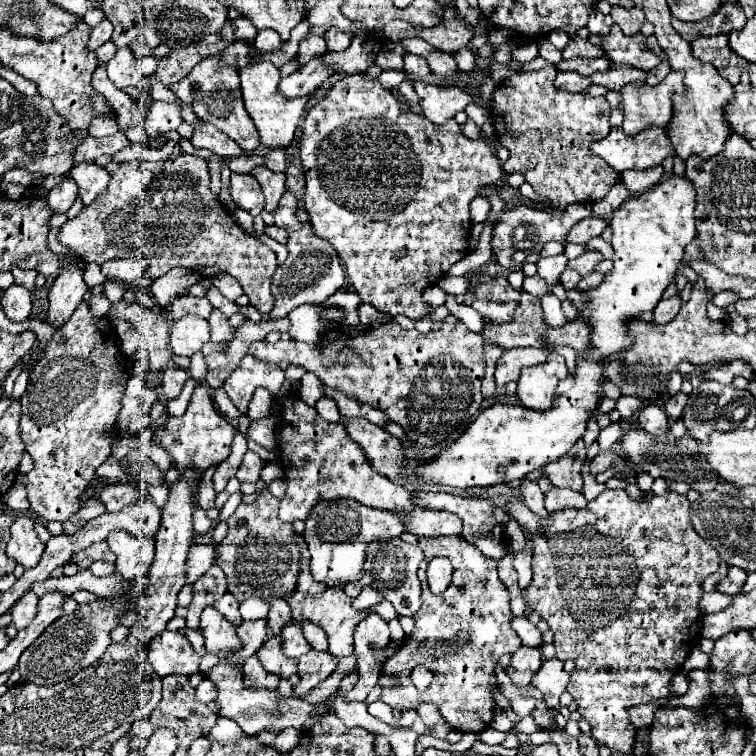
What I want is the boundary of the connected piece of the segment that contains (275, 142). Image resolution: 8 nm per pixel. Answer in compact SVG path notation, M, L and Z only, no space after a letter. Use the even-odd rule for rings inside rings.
M258 61L258 63L252 63L244 69L240 69L240 81L242 81L242 95L244 95L246 111L250 113L256 129L260 131L262 145L270 147L270 149L288 147L294 141L294 133L298 129L298 123L300 123L312 95L298 97L298 99L286 99L284 95L280 95L280 91L278 91L280 69L276 65L272 65L270 61Z

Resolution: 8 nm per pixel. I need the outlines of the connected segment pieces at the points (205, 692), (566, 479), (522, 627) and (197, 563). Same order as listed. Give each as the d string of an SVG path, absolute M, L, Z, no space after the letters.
M204 677L204 681L196 687L196 697L202 703L210 703L216 699L216 691L214 691L214 683L210 683L210 679Z
M580 439L566 455L548 463L544 467L544 471L546 471L546 475L554 487L570 487L574 491L582 491L580 469L584 465L584 459L586 459L586 445Z
M514 617L512 627L518 633L518 637L522 639L522 645L526 645L526 647L540 647L542 645L542 633L526 617Z
M192 545L186 561L186 577L188 583L194 583L198 577L202 577L210 565L216 561L216 545Z

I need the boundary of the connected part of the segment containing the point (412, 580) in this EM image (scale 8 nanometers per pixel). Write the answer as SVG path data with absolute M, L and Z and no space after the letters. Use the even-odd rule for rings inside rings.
M394 537L392 541L374 541L368 545L368 557L364 563L364 577L344 585L344 591L348 595L358 595L364 585L374 585L382 597L390 597L390 603L394 605L396 613L412 617L420 609L420 581L418 581L418 565L424 559L424 553L418 545L408 545L400 537Z

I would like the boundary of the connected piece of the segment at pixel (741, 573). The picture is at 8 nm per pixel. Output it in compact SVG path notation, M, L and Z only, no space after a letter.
M730 567L726 579L722 579L722 581L718 583L716 591L718 591L718 593L724 593L724 595L738 595L740 589L742 589L742 585L744 585L744 581L746 581L746 577L748 577L748 573L746 573L744 569L740 569L740 567Z

